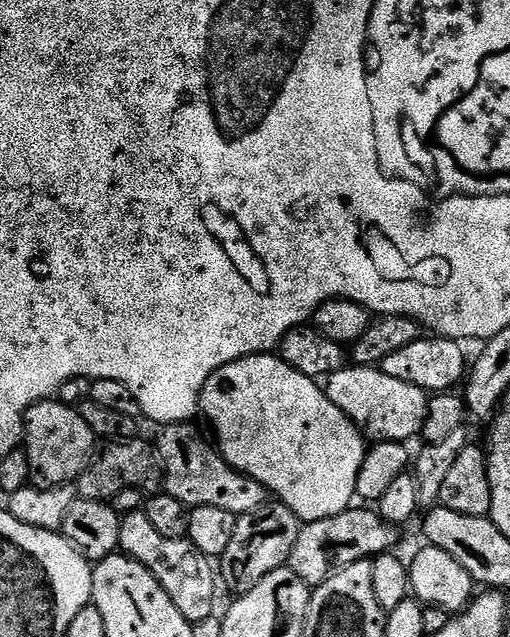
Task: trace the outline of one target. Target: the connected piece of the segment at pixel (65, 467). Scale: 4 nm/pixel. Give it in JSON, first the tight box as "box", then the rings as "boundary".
{"box":[22,399,98,489],"boundary":[[[59,399],[40,401],[24,416],[22,448],[30,459],[30,482],[35,488],[53,489],[75,482],[88,468],[97,445],[98,438],[82,419],[79,408],[63,405]]]}

